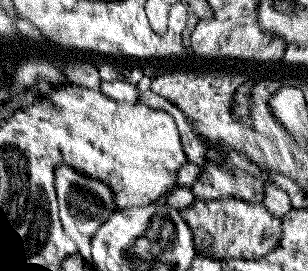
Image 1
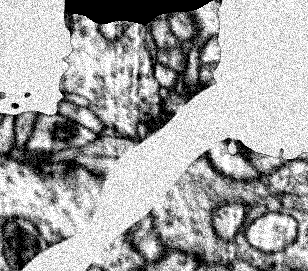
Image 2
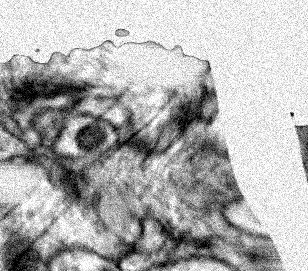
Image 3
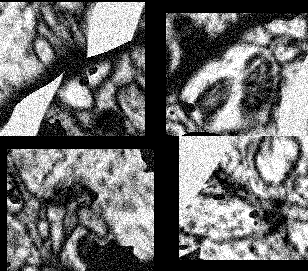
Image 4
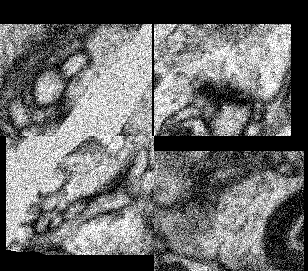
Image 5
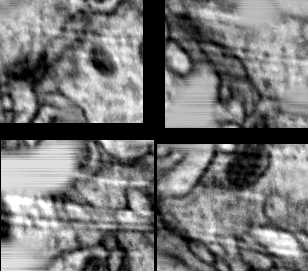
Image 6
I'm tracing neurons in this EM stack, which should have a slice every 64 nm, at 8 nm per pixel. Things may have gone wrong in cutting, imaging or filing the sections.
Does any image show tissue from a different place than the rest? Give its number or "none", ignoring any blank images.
none

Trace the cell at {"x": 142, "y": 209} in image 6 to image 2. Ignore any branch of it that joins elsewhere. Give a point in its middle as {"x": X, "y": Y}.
{"x": 182, "y": 266}

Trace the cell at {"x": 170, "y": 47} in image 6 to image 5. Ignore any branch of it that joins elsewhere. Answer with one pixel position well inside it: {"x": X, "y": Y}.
{"x": 70, "y": 66}

